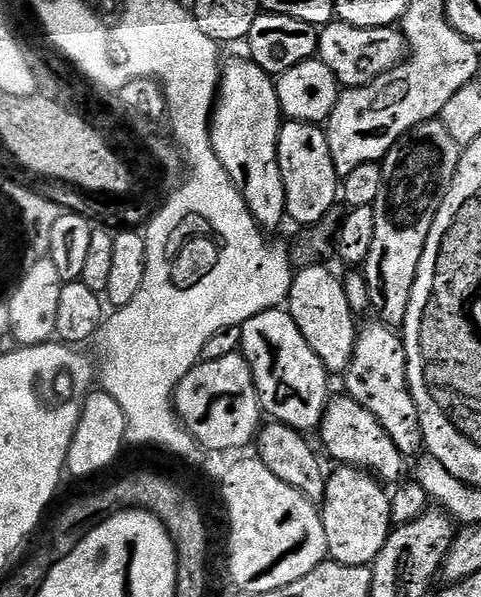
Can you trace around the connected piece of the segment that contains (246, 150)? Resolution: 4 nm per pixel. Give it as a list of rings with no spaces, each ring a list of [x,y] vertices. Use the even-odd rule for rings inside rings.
[[[250,58],[222,65],[219,90],[211,114],[211,141],[221,166],[237,186],[259,227],[279,228],[288,219],[285,182],[279,173],[281,113],[275,80]]]

